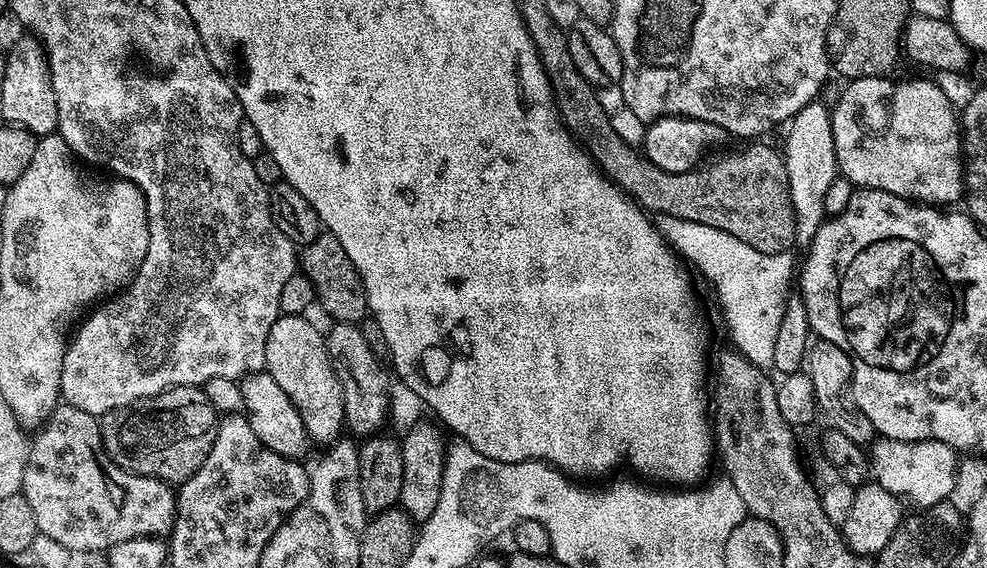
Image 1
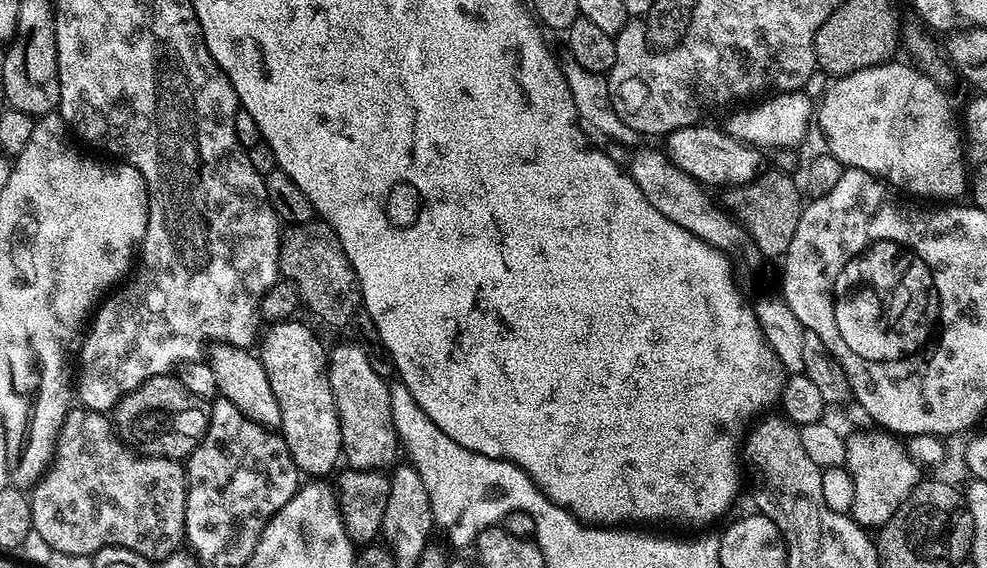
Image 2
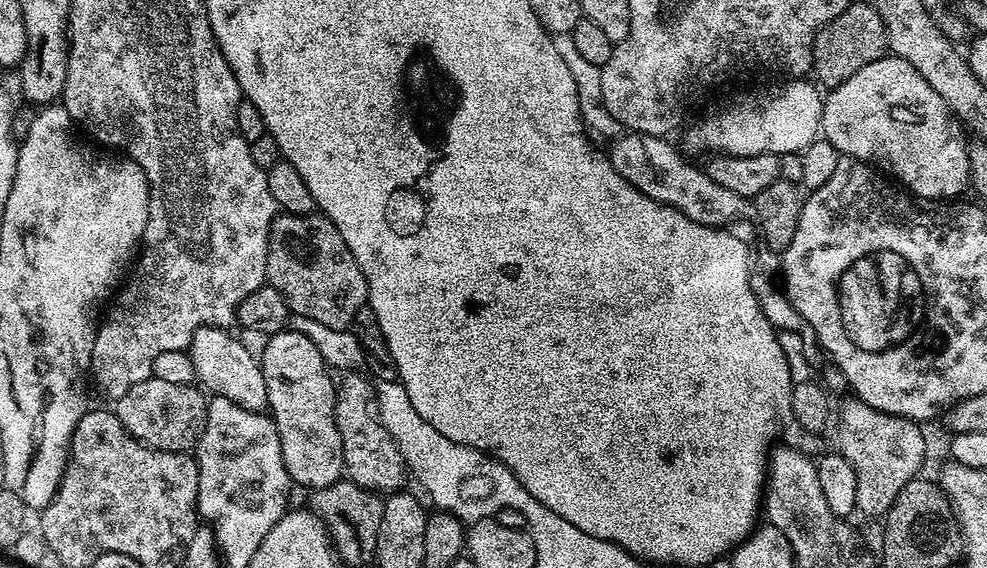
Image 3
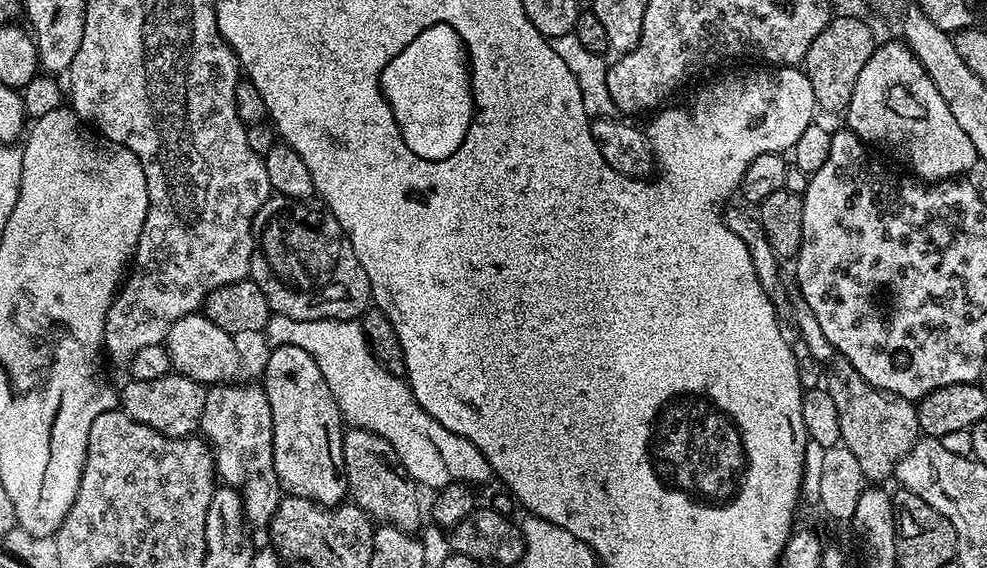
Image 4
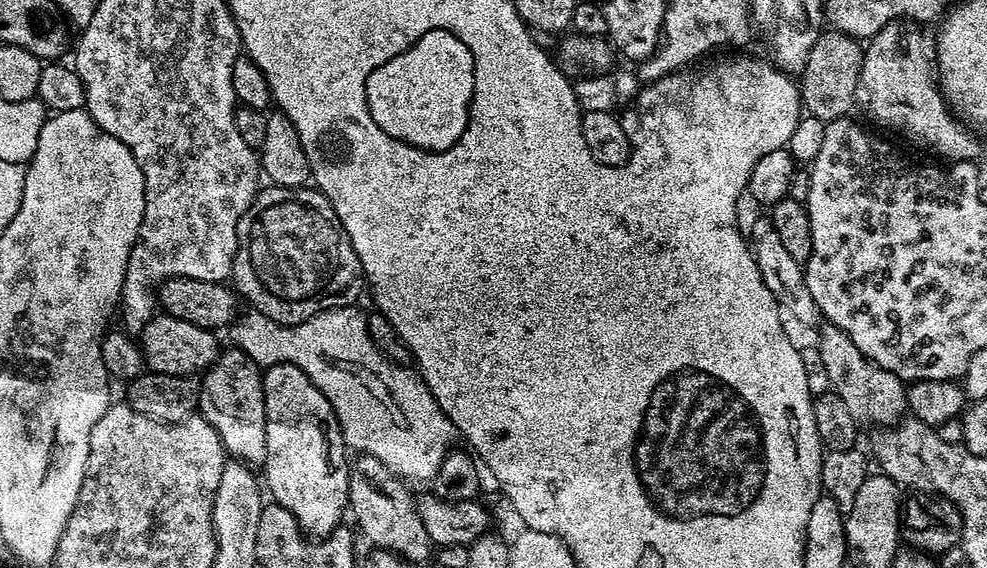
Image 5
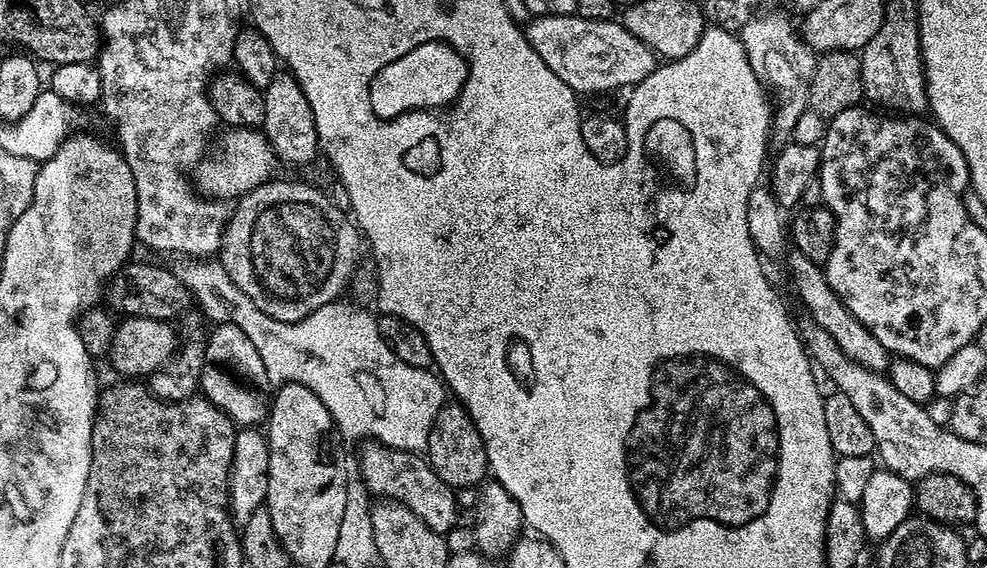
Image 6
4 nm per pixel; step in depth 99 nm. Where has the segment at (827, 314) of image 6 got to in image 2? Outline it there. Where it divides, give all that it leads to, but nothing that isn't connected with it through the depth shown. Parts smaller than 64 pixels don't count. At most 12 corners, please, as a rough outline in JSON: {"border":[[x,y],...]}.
{"border":[[883,430],[845,446],[850,515],[879,530],[922,479],[907,447]]}

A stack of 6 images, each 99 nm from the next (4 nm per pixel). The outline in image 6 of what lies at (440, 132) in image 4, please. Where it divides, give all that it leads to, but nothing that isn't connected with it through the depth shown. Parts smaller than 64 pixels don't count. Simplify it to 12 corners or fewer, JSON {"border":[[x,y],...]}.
{"border":[[441,40],[381,64],[368,88],[383,120],[447,109],[468,64]]}

